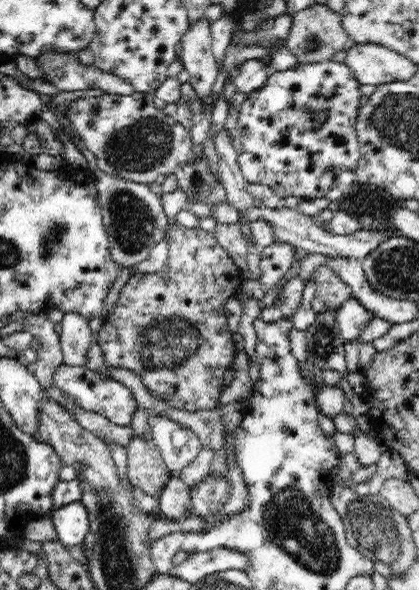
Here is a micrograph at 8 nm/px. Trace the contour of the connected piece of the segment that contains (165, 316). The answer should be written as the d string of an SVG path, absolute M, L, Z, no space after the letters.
M176 224L170 230L167 230L165 239L169 242L169 258L167 258L166 265L158 272L148 274L136 274L131 277L128 283L122 288L120 297L117 299L116 307L111 316L107 316L104 319L103 328L99 332L98 344L101 347L104 360L107 365L112 367L130 368L135 374L138 374L148 388L149 394L155 397L157 400L165 401L169 403L173 408L189 412L195 412L195 410L213 409L218 405L219 394L221 394L221 378L225 376L227 370L231 370L233 359L235 358L235 346L232 333L227 327L225 311L223 307L226 301L233 297L234 292L238 289L239 283L245 278L241 276L239 269L235 267L231 257L227 255L225 251L218 243L214 236L207 234L205 230L187 230Z

